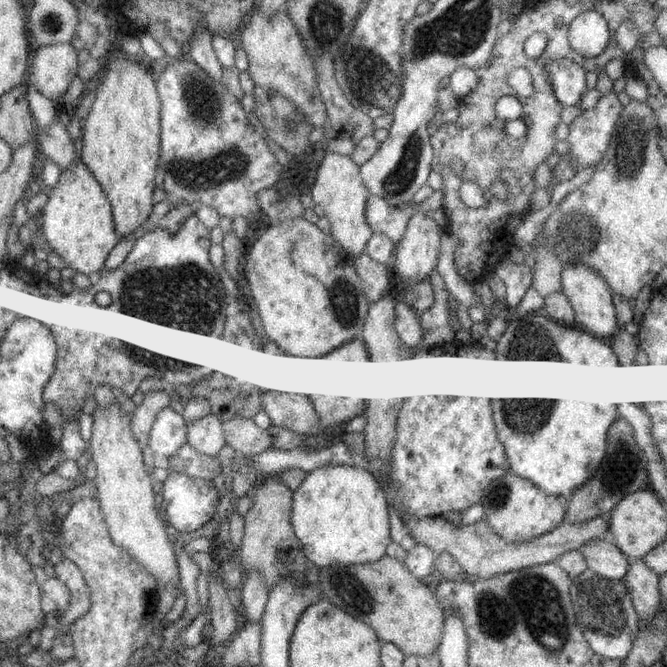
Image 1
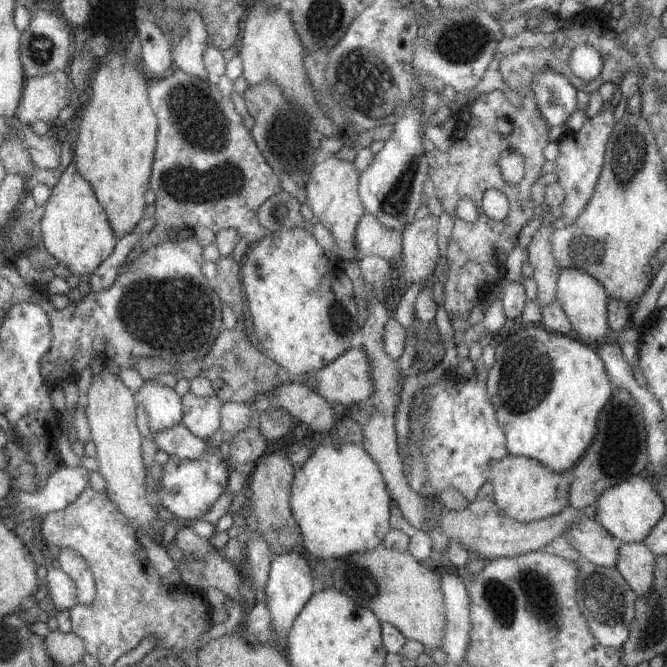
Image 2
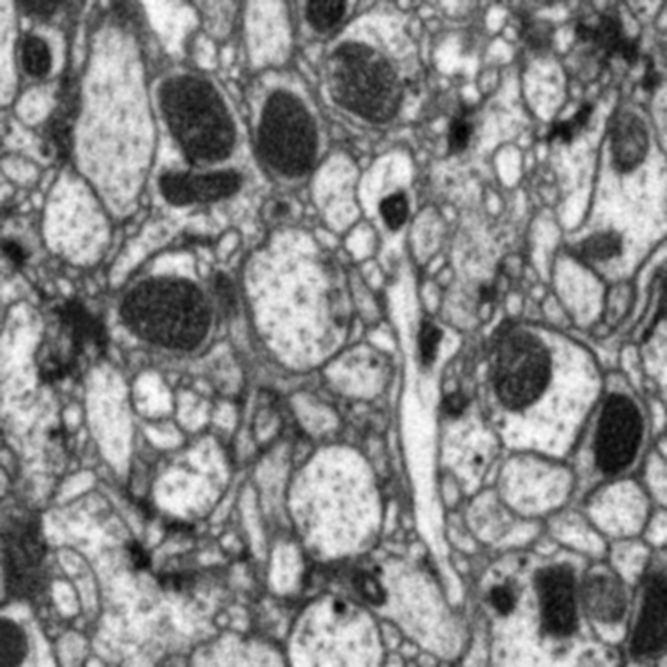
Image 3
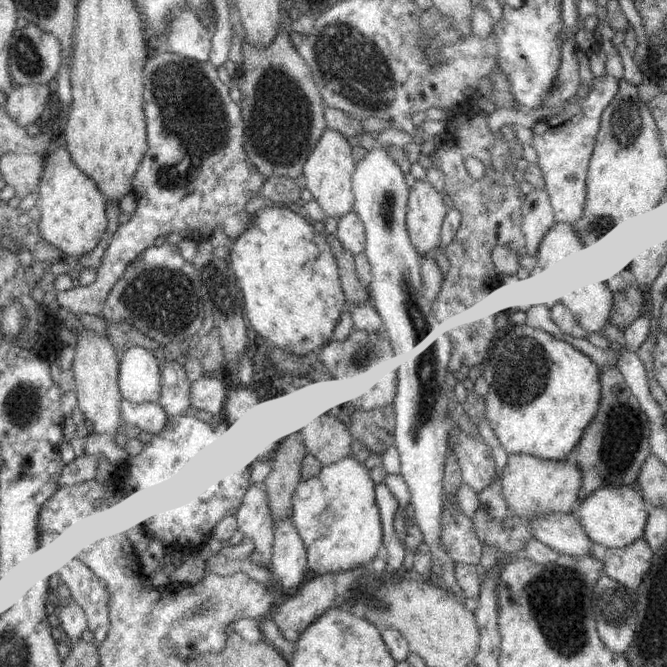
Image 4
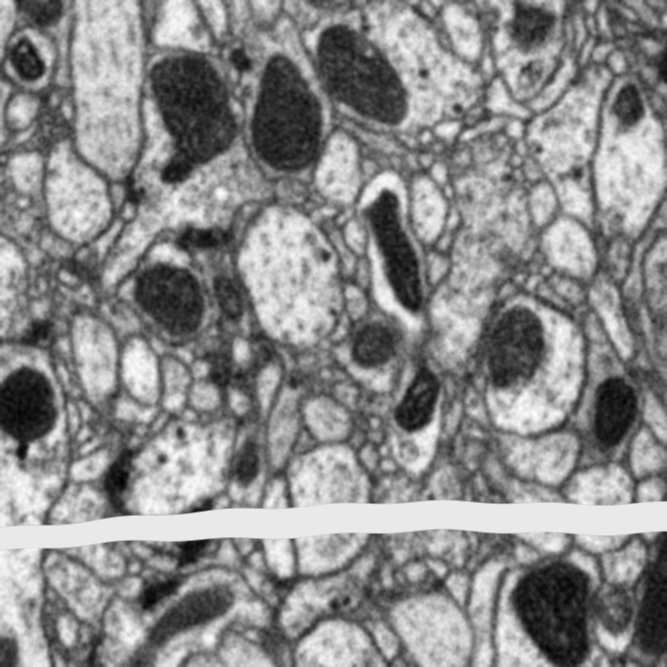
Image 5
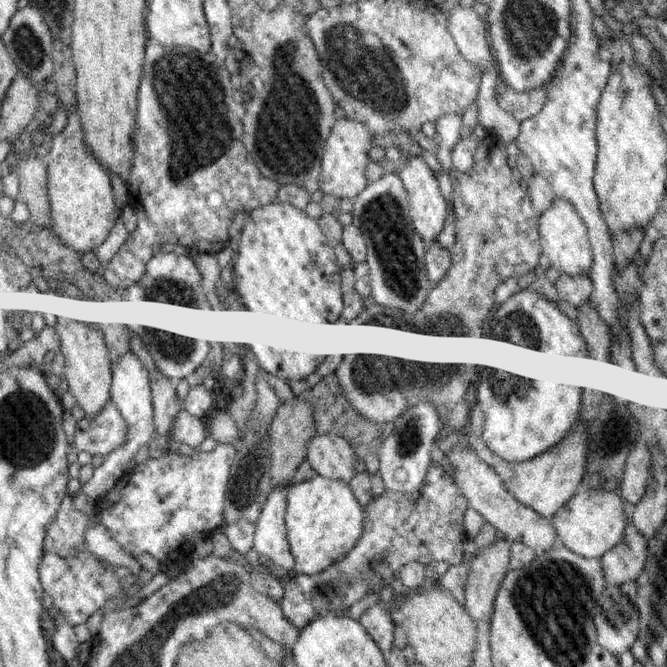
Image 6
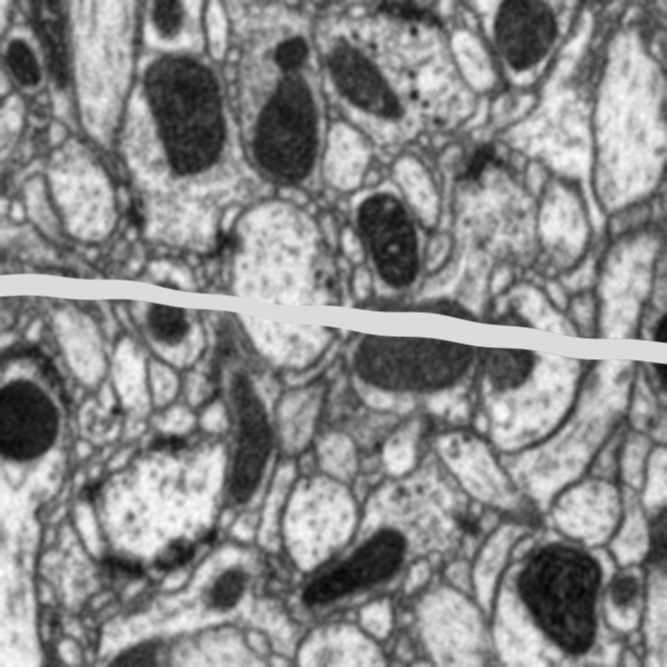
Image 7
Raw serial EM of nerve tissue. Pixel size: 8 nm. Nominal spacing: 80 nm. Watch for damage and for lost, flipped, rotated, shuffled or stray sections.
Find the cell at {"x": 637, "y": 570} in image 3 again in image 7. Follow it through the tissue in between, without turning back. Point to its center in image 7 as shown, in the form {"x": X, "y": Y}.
{"x": 631, "y": 544}

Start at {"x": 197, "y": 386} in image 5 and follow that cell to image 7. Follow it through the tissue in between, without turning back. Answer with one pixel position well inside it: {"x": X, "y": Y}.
{"x": 172, "y": 423}

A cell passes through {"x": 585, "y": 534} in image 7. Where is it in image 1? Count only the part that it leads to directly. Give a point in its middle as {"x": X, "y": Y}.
{"x": 637, "y": 524}

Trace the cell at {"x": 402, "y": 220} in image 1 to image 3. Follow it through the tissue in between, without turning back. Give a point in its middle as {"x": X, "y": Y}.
{"x": 359, "y": 244}

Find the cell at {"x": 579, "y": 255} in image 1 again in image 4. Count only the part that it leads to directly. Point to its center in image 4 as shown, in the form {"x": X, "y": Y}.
{"x": 627, "y": 173}

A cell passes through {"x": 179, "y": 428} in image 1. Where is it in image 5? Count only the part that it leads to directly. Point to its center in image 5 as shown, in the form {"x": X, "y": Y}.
{"x": 139, "y": 371}

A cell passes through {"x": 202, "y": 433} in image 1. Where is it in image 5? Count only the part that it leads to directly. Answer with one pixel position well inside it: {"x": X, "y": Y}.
{"x": 175, "y": 378}

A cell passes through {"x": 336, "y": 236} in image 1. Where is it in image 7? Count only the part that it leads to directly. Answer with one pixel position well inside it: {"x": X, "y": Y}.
{"x": 348, "y": 153}

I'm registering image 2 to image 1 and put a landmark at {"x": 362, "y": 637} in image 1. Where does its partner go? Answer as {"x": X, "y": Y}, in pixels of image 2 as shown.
{"x": 364, "y": 620}

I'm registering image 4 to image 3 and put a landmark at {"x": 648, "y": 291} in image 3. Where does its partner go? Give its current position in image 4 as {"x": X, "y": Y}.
{"x": 656, "y": 307}

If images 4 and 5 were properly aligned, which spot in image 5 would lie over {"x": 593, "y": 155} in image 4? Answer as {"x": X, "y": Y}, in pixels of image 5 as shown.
{"x": 597, "y": 151}

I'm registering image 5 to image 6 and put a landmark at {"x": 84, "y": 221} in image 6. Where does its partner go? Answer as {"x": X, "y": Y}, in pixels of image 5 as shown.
{"x": 82, "y": 214}

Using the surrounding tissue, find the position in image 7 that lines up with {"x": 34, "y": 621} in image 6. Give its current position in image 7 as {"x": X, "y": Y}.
{"x": 35, "y": 619}

